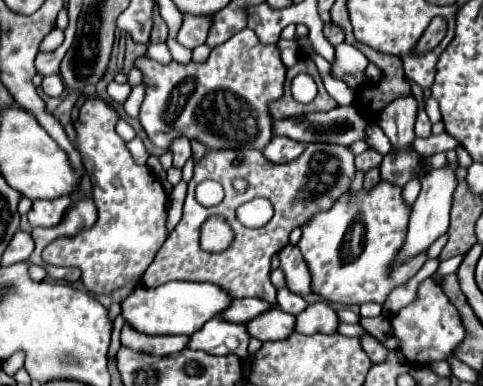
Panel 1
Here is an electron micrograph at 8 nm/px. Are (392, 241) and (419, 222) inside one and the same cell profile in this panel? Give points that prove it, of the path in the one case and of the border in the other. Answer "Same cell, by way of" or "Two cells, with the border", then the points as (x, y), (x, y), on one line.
Two cells, with the border (411, 207), (406, 236), (402, 247), (397, 252), (394, 265), (403, 265), (405, 262), (411, 261), (414, 257), (426, 252)

